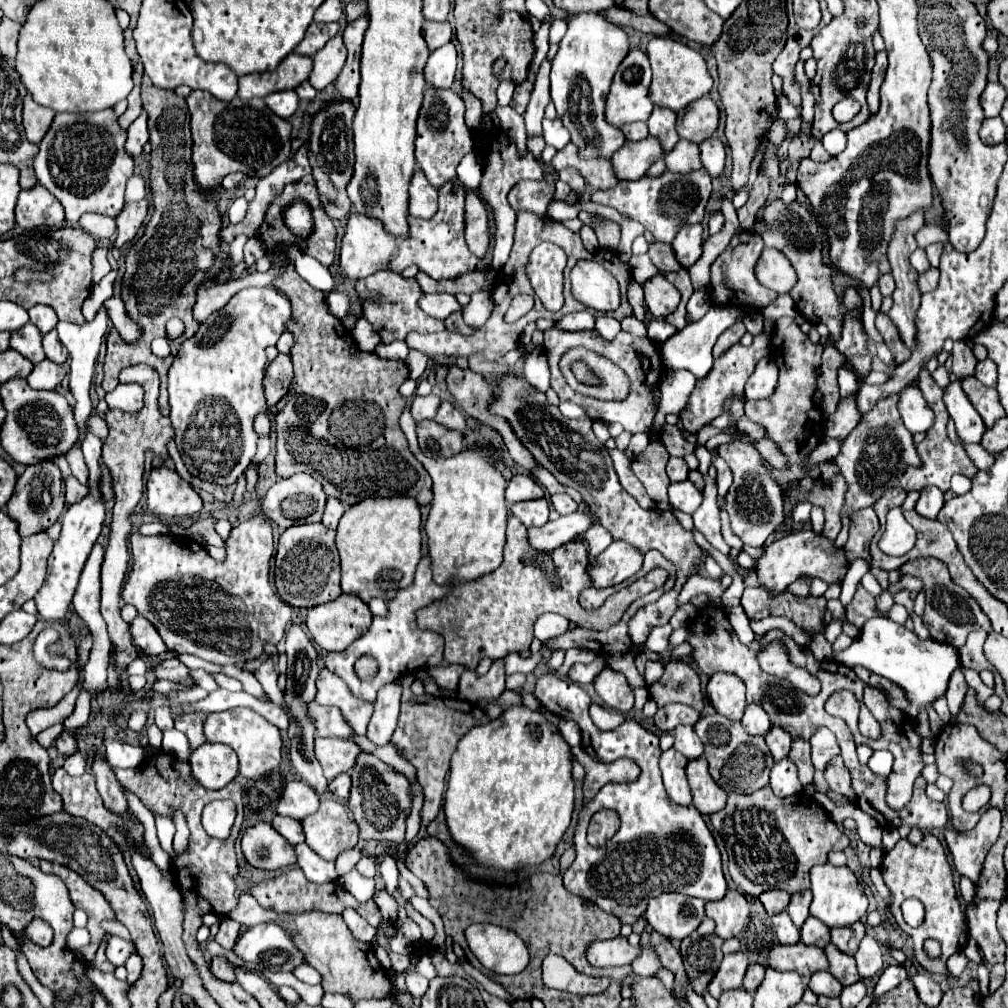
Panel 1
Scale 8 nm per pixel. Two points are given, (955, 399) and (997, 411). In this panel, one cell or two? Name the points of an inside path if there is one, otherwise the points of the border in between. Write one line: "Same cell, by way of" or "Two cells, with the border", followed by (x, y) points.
Two cells, with the border (961, 380), (963, 392), (974, 406), (974, 409), (979, 413), (979, 416), (982, 417), (987, 428)

